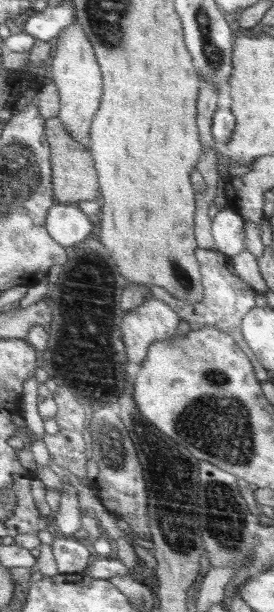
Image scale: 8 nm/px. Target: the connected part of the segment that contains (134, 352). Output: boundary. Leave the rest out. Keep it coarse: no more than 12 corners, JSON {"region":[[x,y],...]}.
{"region":[[151,296],[121,314],[121,344],[140,364],[153,342],[177,335],[180,316]]}

